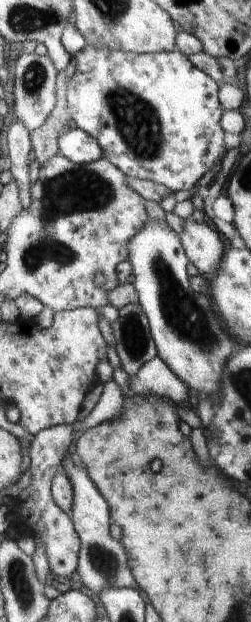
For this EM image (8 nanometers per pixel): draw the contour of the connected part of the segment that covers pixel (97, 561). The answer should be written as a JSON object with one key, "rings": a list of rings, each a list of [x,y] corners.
{"rings":[[[68,455],[65,460],[63,472],[73,484],[73,506],[69,515],[72,517],[75,532],[81,541],[77,570],[74,573],[79,585],[81,588],[87,588],[96,593],[97,596],[101,594],[101,590],[107,590],[107,588],[138,589],[137,582],[127,564],[125,548],[121,546],[119,540],[115,540],[110,535],[111,518],[107,502],[95,488],[95,484],[91,482],[87,471],[79,468],[71,455]]]}

